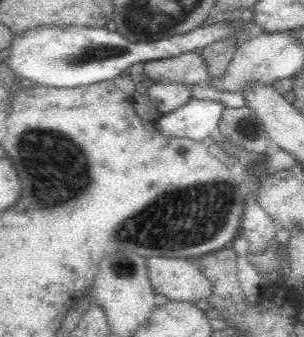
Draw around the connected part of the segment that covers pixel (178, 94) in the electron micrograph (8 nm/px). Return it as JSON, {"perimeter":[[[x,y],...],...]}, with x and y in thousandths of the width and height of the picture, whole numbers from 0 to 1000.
{"perimeter":[[[592,243],[500,246],[480,279],[513,309],[526,344],[572,332],[635,291],[628,255]]]}

